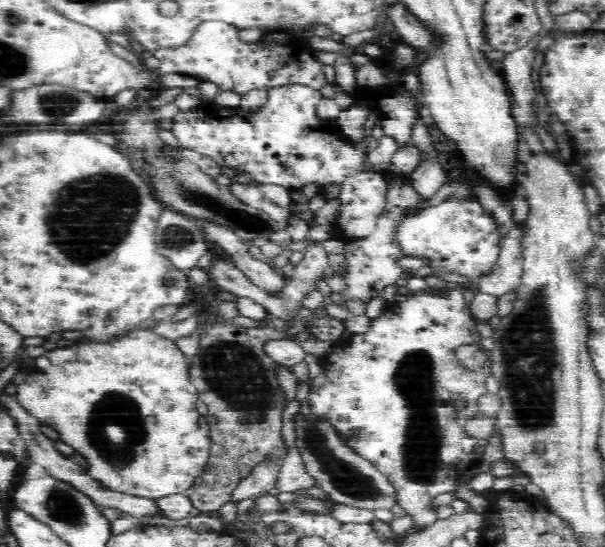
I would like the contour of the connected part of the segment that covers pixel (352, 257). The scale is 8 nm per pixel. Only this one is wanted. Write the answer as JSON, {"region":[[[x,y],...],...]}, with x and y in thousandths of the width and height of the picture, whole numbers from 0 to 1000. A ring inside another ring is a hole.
{"region":[[[650,327],[645,336],[635,384],[621,397],[618,422],[605,433],[569,442],[567,466],[570,468],[570,497],[552,497],[564,501],[570,512],[570,528],[564,534],[549,534],[544,541],[557,539],[550,554],[570,563],[580,550],[593,550],[605,559],[623,541],[633,541],[633,530],[666,505],[666,490],[660,486],[660,475],[669,472],[664,446],[658,437],[658,413],[676,393],[689,388],[693,377],[702,378],[709,366],[693,355],[683,338],[669,327]]]}

